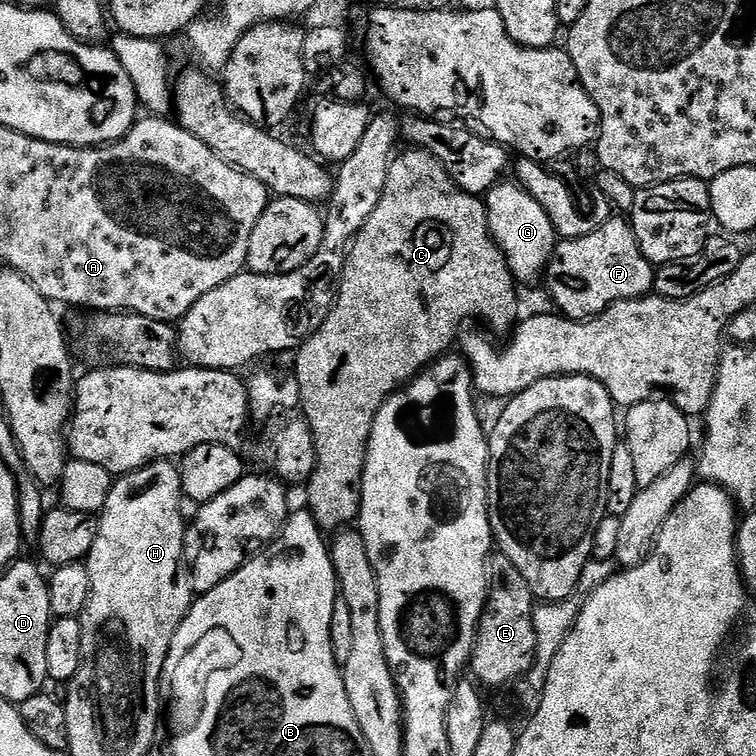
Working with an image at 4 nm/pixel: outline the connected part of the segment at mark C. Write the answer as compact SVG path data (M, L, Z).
M412 146L407 150L409 152L401 151L393 159L386 178L386 190L382 190L382 202L378 202L378 210L374 210L374 214L370 214L370 218L366 218L362 230L356 235L351 248L348 249L348 258L344 261L344 273L340 276L336 302L328 311L326 322L322 322L320 329L314 335L309 336L305 344L300 345L294 356L294 359L296 359L294 375L300 387L302 418L310 426L314 446L316 447L316 465L312 471L312 476L306 481L306 489L308 488L306 508L316 520L316 525L322 530L328 530L328 528L332 528L331 530L343 529L359 517L360 483L364 473L364 463L366 462L374 418L380 407L395 392L400 391L403 385L425 371L432 361L445 355L451 349L448 348L451 344L453 347L454 341L465 322L472 322L470 320L474 319L475 316L481 316L494 331L508 334L516 328L522 316L522 313L520 314L520 296L516 293L518 281L512 275L502 250L496 245L496 239L490 234L488 208L484 205L483 199L472 196L460 189L452 181L452 176L444 169L442 162L438 162L438 158L434 158L434 154L430 154L425 148Z

